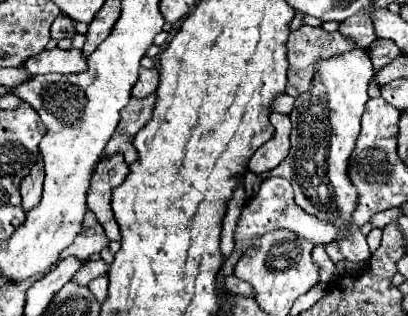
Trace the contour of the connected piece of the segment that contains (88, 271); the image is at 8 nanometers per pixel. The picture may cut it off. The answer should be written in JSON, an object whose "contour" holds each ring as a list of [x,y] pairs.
{"contour":[[[98,260],[98,262],[86,262],[80,268],[80,272],[76,274],[76,278],[72,278],[72,282],[78,284],[78,286],[88,286],[90,280],[94,280],[98,276],[104,276],[106,272],[108,272],[108,266],[102,260]]]}

